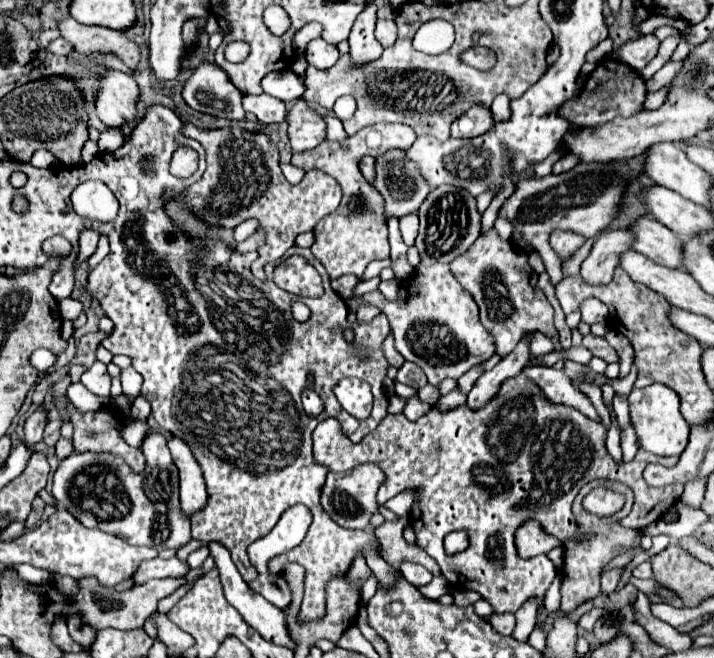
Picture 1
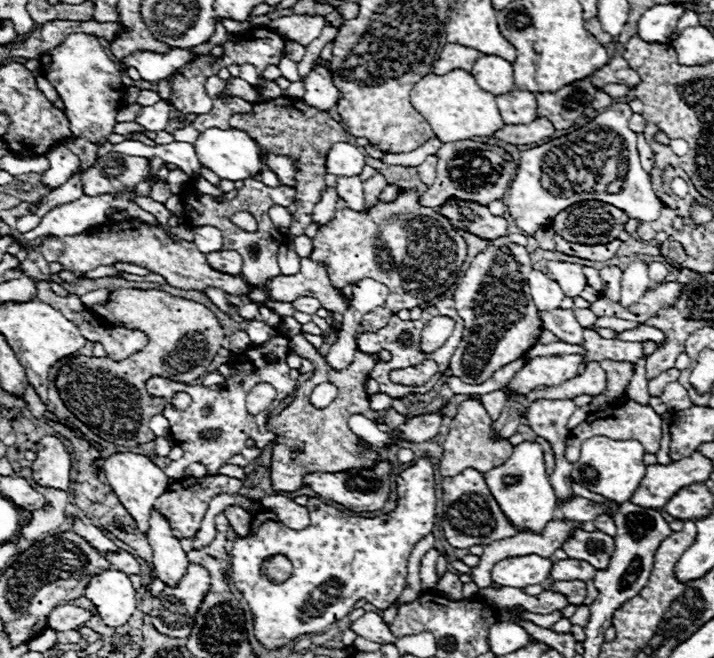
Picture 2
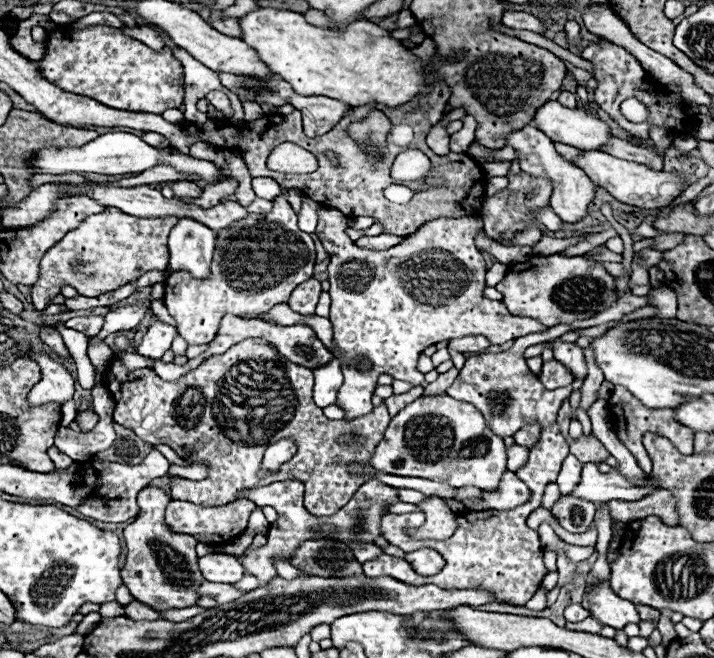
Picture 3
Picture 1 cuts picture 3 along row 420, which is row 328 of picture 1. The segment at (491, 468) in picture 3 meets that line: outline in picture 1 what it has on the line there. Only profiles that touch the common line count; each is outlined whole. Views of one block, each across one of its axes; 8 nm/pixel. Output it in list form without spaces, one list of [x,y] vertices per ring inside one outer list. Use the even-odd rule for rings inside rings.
[[[420,264],[408,280],[400,282],[396,300],[384,298],[378,290],[362,298],[370,300],[370,304],[388,316],[394,348],[404,360],[418,364],[432,386],[438,386],[444,378],[458,380],[474,364],[488,360],[496,350],[494,336],[482,328],[474,298],[460,286],[448,264]]]

